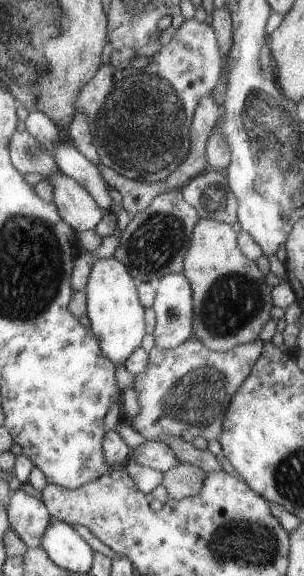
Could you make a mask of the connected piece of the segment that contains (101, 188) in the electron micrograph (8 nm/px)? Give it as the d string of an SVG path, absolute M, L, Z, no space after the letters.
M66 141L57 145L56 162L60 170L76 178L92 194L105 215L111 211L114 201L110 197L110 185L100 167L92 163L74 144Z

